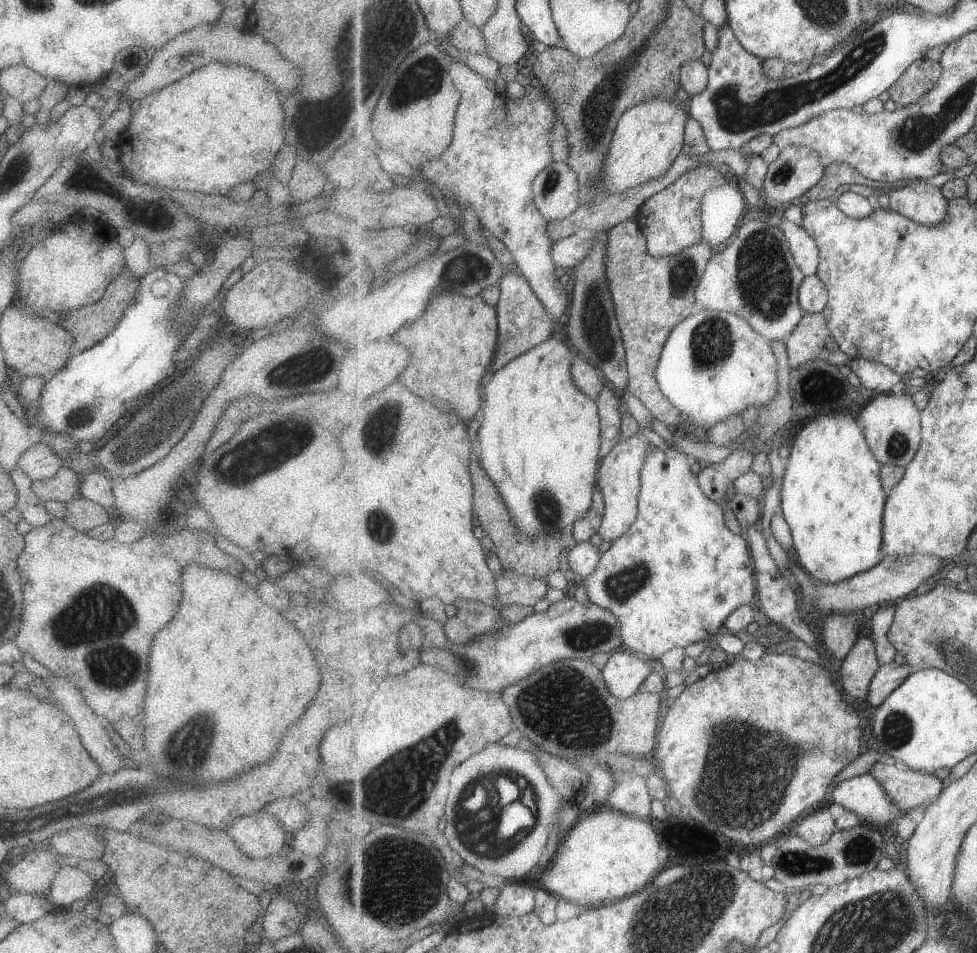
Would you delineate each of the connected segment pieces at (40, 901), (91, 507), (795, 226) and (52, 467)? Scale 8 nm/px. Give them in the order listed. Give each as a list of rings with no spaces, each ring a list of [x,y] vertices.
[[[13,892],[5,900],[3,917],[13,917],[19,924],[30,923],[54,910],[47,896]]]
[[[82,497],[73,498],[66,506],[63,520],[76,531],[86,532],[95,526],[108,522],[110,512],[100,504],[91,502]]]
[[[787,218],[779,225],[792,246],[797,264],[806,275],[814,275],[820,265],[820,248],[816,238],[801,224],[791,222]]]
[[[36,439],[19,455],[16,466],[33,482],[51,478],[63,464],[62,460],[48,446]]]

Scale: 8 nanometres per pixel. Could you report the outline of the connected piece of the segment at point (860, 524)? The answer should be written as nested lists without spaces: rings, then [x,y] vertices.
[[[829,414],[829,416],[819,416],[811,420],[801,432],[794,438],[791,444],[791,453],[787,458],[788,465],[783,474],[783,485],[781,486],[781,504],[779,511],[784,515],[789,524],[789,534],[794,538],[794,554],[800,558],[802,568],[814,576],[819,583],[837,584],[846,578],[855,577],[856,574],[864,573],[870,568],[877,566],[884,560],[884,512],[888,495],[883,479],[881,478],[882,464],[873,454],[868,438],[865,436],[863,425],[859,417],[852,414]]]

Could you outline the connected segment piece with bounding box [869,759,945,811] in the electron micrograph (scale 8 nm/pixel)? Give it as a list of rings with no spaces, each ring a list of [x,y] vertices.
[[[889,759],[877,762],[869,771],[884,786],[901,811],[917,808],[928,798],[939,797],[945,788],[943,782],[932,773],[896,765]]]

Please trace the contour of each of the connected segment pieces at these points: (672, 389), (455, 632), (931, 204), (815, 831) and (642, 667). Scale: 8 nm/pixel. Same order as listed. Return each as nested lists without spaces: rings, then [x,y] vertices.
[[[698,309],[682,320],[673,330],[658,364],[658,381],[662,391],[688,420],[687,428],[699,426],[705,430],[715,422],[737,414],[754,404],[760,408],[780,393],[780,362],[773,342],[757,332],[745,318],[729,311]]]
[[[461,599],[455,606],[456,614],[445,624],[450,641],[466,643],[477,635],[502,629],[509,624],[507,620],[503,620],[499,608],[488,604]]]
[[[927,182],[912,183],[902,189],[893,189],[888,193],[890,203],[887,209],[899,212],[911,220],[924,224],[929,228],[940,225],[948,216],[948,198],[941,192],[941,188]]]
[[[829,807],[817,808],[805,815],[793,830],[812,845],[827,842],[836,832],[836,819]]]
[[[614,652],[602,669],[608,689],[618,699],[630,699],[640,690],[641,684],[651,674],[649,662],[633,656],[633,653]]]

